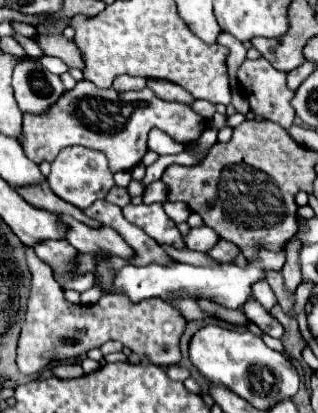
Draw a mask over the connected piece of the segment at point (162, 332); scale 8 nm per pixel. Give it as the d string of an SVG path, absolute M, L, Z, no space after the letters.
M31 246L25 248L25 260L33 274L33 280L27 298L25 322L21 326L21 336L17 342L17 366L21 374L33 376L55 360L77 358L109 340L119 340L123 346L131 348L131 352L145 356L151 364L179 364L179 340L187 326L187 320L181 316L179 308L163 300L127 304L127 298L123 298L121 294L103 294L101 300L93 306L71 304L67 302L61 284L53 278L53 270L35 256Z

